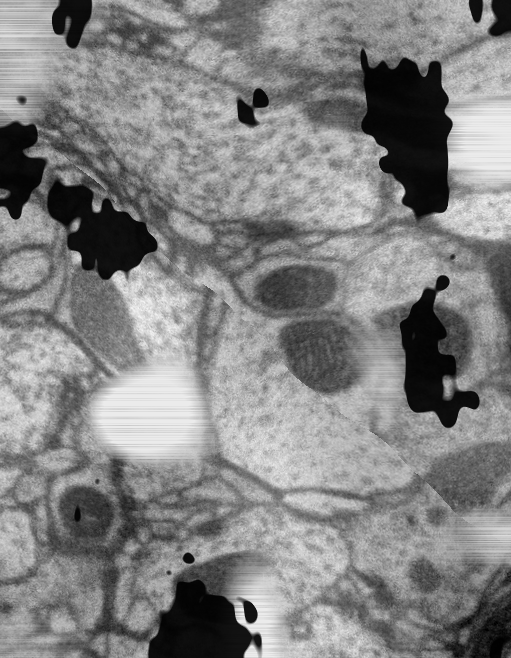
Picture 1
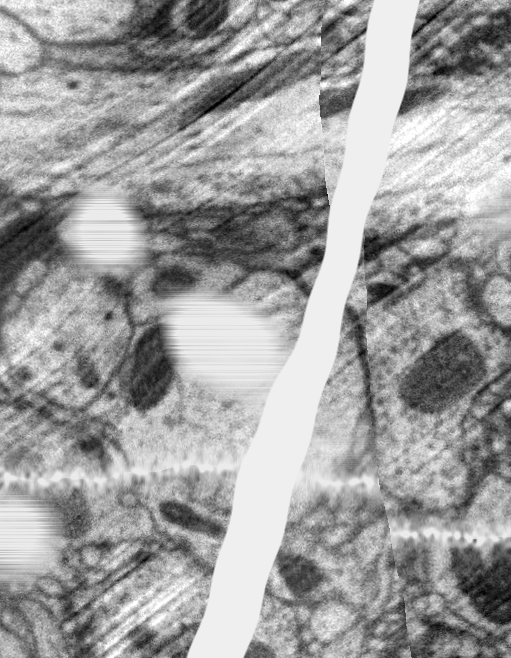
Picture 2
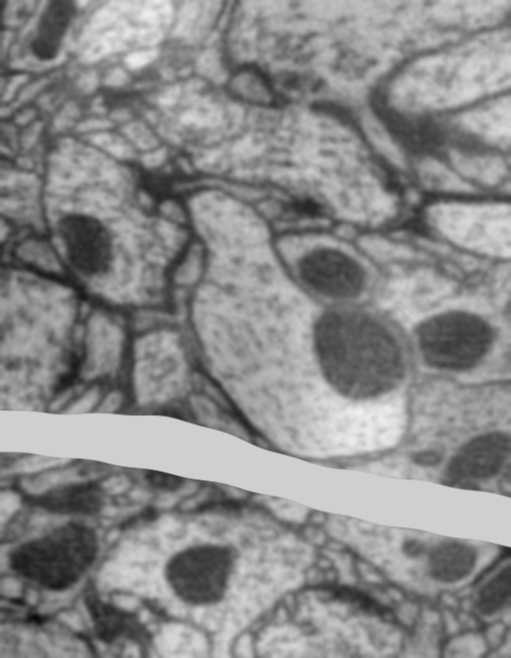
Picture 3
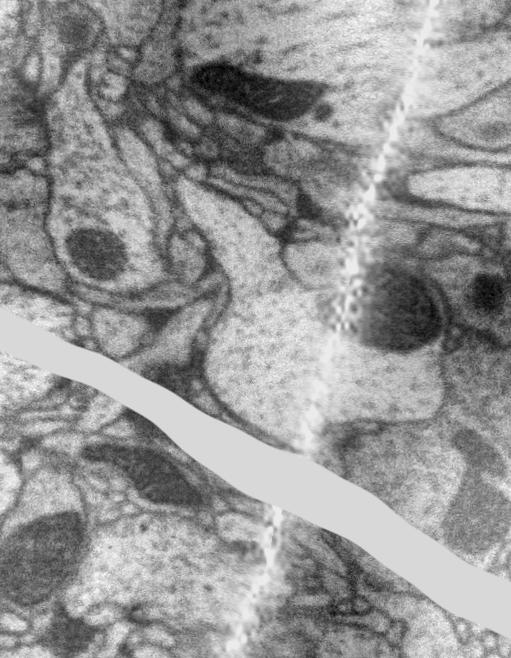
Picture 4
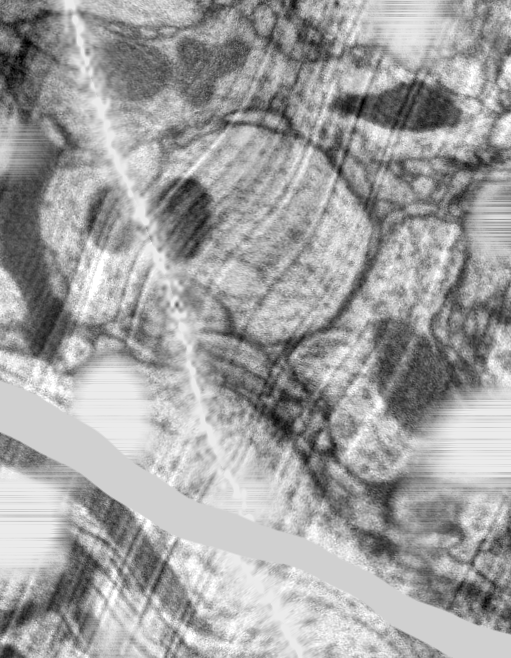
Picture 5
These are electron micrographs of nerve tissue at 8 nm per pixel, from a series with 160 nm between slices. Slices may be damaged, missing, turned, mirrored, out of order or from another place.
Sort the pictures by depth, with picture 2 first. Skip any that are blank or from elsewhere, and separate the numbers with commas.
2, 5, 1, 3, 4

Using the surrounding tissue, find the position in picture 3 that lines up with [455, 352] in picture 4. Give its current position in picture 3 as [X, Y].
[431, 379]

